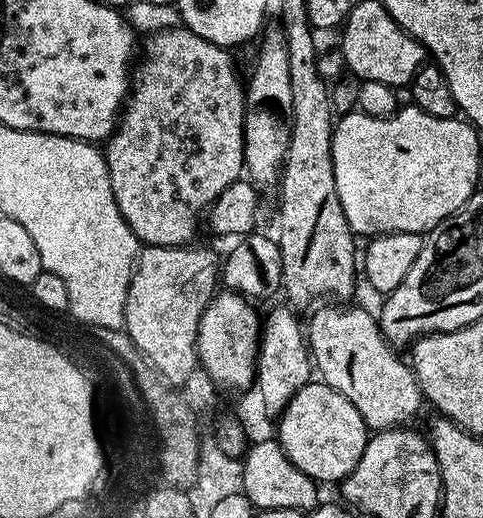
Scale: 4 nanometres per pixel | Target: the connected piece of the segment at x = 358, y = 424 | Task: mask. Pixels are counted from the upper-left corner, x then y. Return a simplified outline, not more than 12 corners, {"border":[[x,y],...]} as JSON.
{"border":[[321,380],[282,409],[276,440],[319,484],[364,456],[365,420]]}

